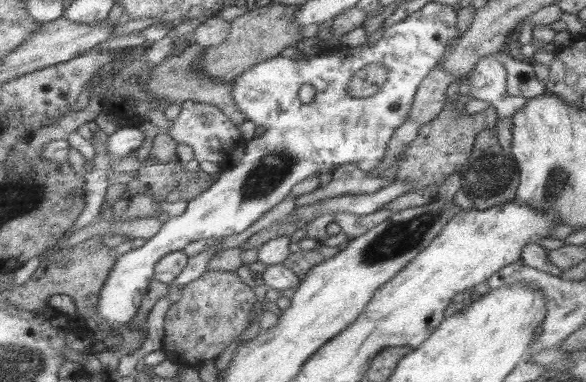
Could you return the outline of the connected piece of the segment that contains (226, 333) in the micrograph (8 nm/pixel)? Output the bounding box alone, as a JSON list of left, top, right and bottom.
[162,271,258,366]

